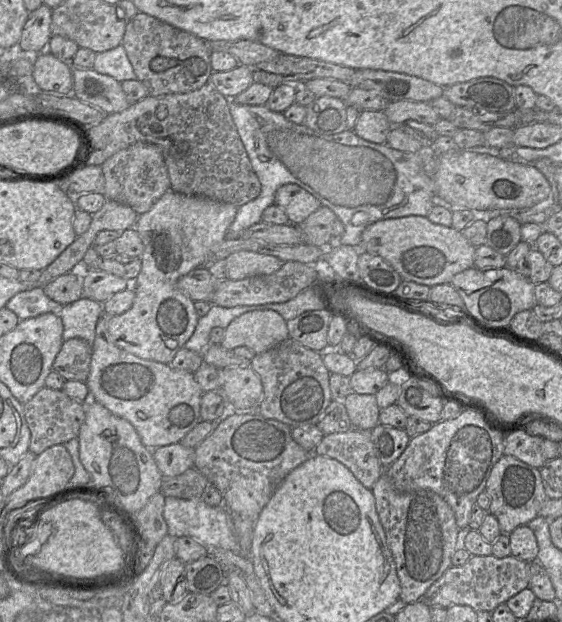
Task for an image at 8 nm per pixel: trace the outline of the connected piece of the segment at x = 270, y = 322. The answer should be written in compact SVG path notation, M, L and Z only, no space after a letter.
M273 310L246 312L225 328L220 345L231 351L244 346L255 354L266 352L289 338L286 322Z

